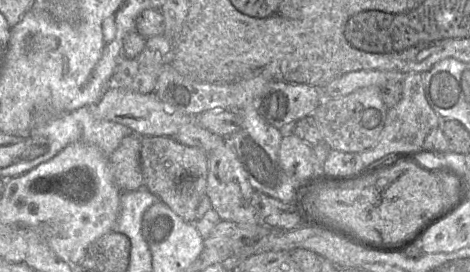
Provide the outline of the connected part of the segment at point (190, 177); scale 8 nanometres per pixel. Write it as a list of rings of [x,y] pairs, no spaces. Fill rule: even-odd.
[[[141,137],[141,168],[144,186],[188,223],[197,220],[197,206],[205,195],[208,154],[200,148],[179,143],[172,137]]]

